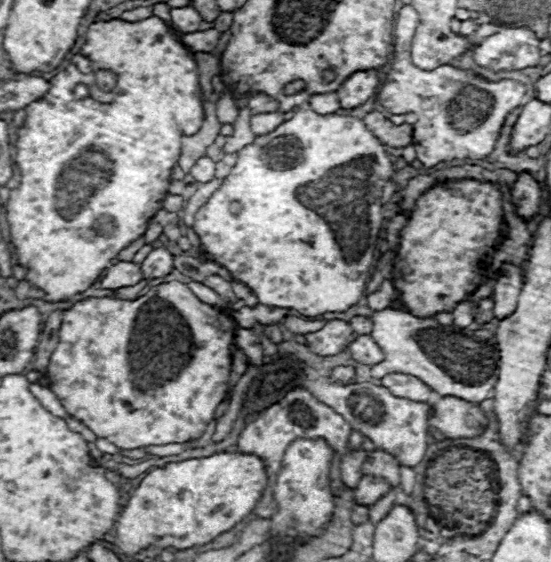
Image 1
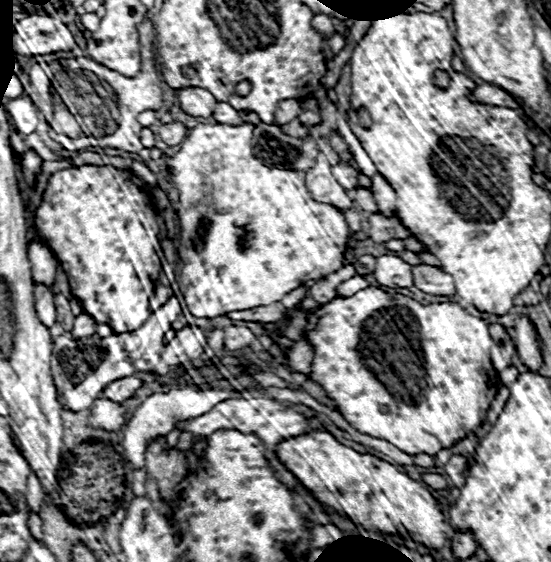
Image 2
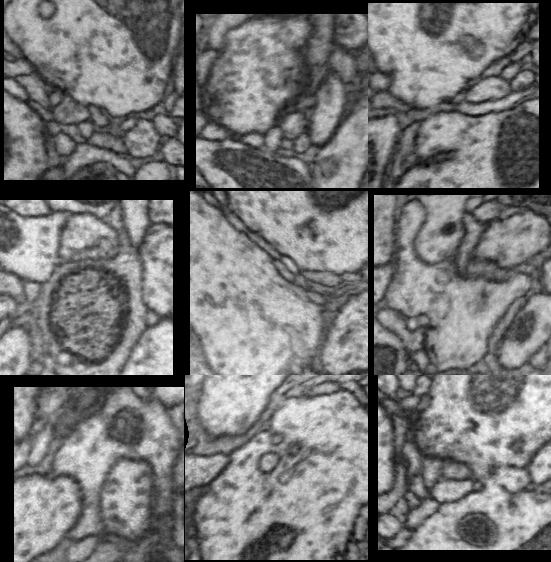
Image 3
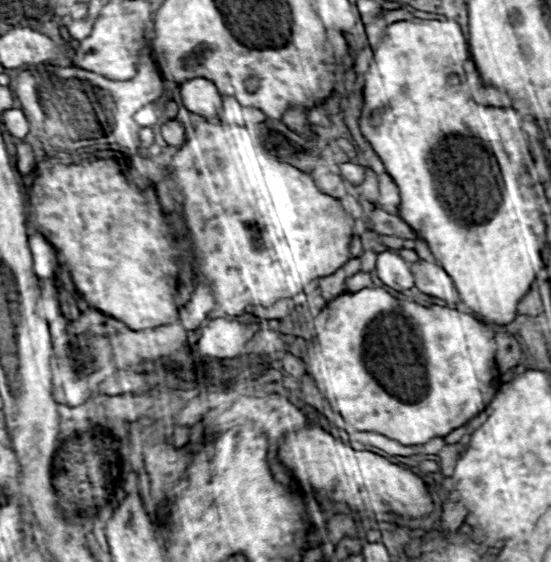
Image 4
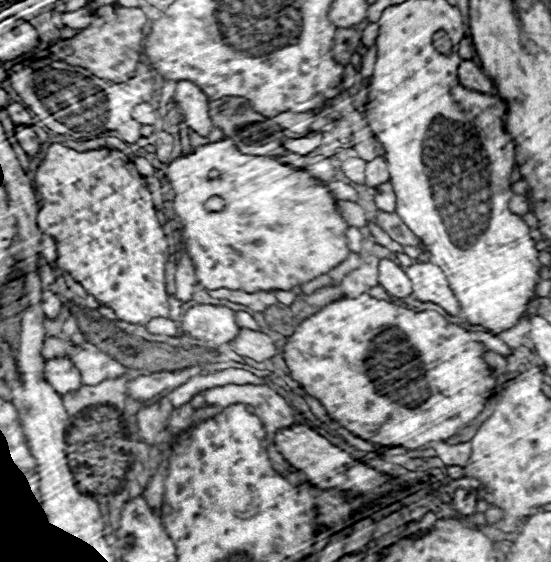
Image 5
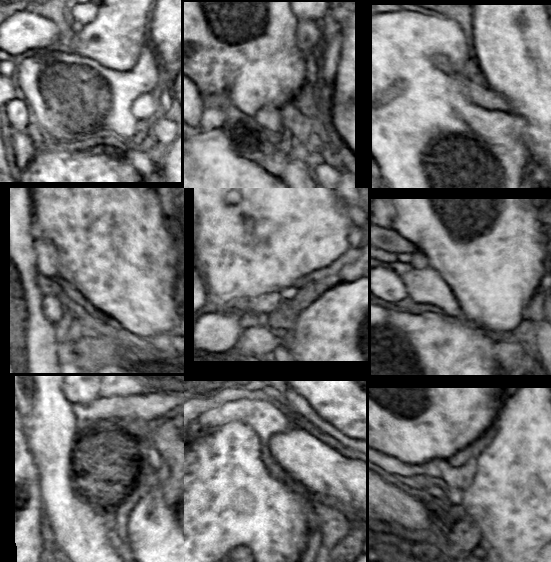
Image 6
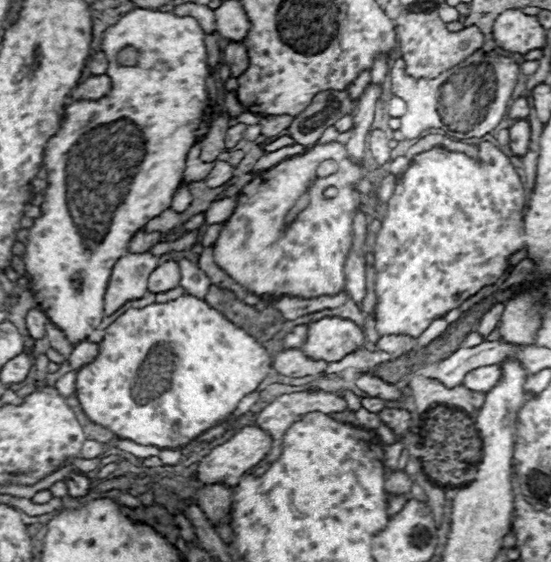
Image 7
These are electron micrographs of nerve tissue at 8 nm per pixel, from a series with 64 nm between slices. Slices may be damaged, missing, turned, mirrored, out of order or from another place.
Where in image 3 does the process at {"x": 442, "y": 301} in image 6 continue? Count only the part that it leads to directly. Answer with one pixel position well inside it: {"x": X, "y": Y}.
{"x": 490, "y": 88}

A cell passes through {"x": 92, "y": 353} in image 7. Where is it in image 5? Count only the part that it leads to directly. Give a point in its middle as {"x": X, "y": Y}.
{"x": 499, "y": 362}

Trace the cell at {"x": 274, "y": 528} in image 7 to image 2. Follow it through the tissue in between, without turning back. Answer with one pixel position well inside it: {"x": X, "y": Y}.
{"x": 214, "y": 514}

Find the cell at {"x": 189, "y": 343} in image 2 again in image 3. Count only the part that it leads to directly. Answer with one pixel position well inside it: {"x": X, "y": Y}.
{"x": 173, "y": 153}

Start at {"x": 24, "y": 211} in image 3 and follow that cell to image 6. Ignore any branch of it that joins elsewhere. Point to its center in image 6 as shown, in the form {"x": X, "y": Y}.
{"x": 121, "y": 384}

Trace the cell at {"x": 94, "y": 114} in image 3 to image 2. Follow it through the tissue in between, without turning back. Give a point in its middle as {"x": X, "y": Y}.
{"x": 237, "y": 339}

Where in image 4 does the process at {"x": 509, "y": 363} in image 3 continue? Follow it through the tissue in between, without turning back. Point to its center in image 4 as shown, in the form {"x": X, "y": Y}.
{"x": 15, "y": 119}

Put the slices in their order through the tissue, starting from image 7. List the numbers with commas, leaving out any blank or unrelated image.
7, 5, 6, 4, 2, 1, 3

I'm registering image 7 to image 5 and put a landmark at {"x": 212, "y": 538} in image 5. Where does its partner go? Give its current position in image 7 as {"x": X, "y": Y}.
{"x": 332, "y": 532}

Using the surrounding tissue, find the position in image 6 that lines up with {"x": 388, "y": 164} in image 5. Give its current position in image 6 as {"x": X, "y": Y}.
{"x": 379, "y": 174}

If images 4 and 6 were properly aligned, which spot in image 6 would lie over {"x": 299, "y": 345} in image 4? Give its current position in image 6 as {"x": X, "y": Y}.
{"x": 290, "y": 337}

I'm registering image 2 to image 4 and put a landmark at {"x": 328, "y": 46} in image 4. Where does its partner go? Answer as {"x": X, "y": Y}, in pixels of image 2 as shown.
{"x": 315, "y": 34}

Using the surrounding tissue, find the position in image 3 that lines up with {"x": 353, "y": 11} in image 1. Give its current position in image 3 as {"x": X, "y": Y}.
{"x": 543, "y": 385}

